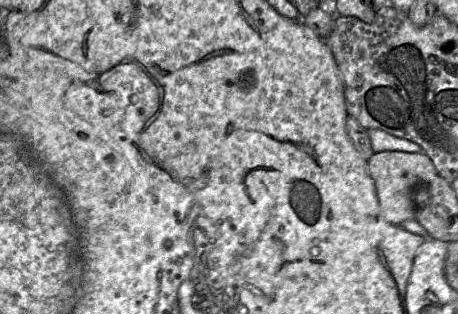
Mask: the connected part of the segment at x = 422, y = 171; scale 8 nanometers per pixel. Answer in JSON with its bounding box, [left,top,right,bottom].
[367,152,438,225]

